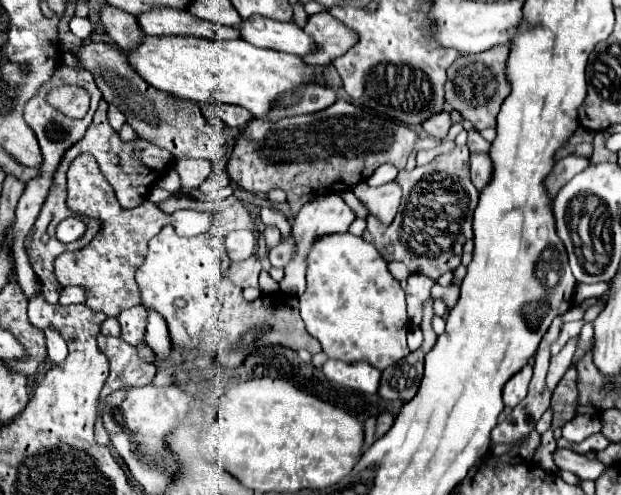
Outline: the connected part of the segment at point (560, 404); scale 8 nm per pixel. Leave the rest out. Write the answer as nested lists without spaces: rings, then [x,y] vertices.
[[[571,367],[569,371],[566,371],[552,393],[551,407],[555,411],[553,429],[561,427],[569,419],[573,419],[573,413],[579,407],[577,395],[579,395],[579,391],[577,391],[577,369]]]

